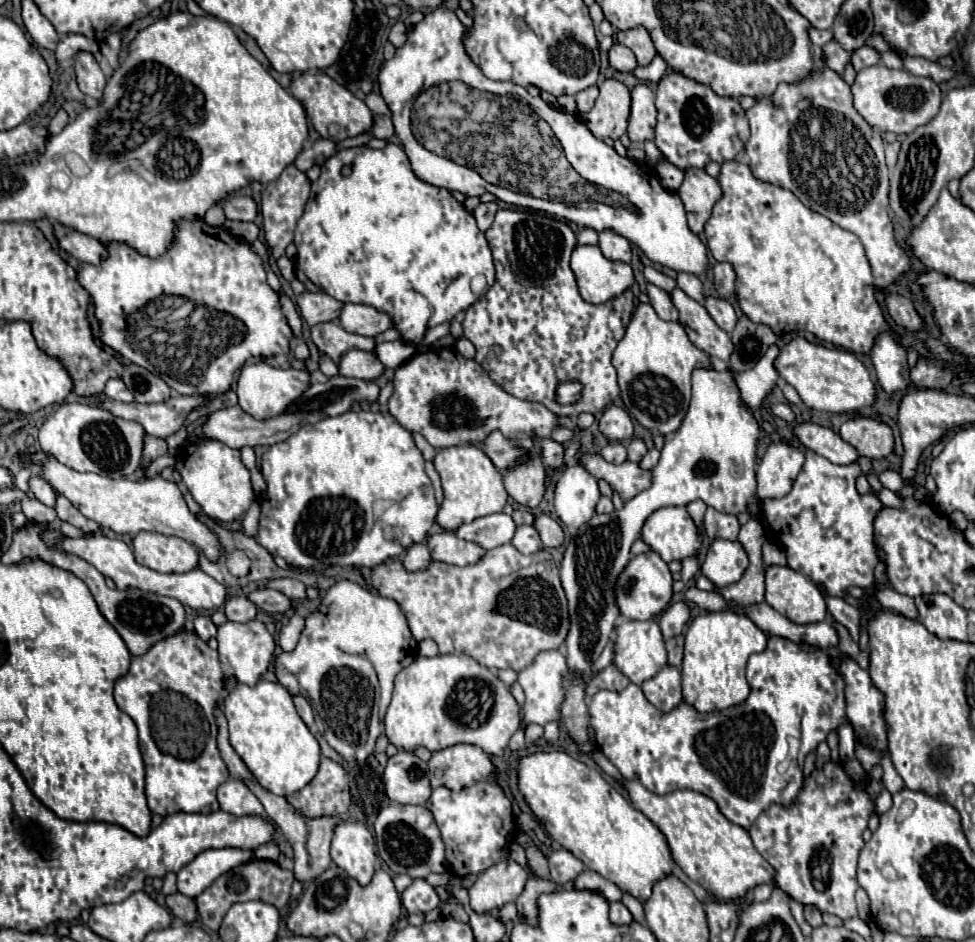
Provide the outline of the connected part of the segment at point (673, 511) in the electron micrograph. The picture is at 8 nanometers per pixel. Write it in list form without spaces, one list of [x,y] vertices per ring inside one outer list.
[[[660,507],[642,527],[642,541],[650,545],[666,563],[696,555],[702,547],[700,531],[686,507]]]

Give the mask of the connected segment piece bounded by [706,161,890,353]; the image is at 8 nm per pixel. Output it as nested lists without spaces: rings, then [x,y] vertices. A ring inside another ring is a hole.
[[[724,161],[716,177],[722,197],[706,221],[708,249],[716,261],[728,261],[736,269],[738,305],[754,323],[772,327],[776,335],[788,331],[810,331],[820,341],[852,353],[870,353],[880,329],[890,329],[874,297],[874,279],[860,239],[832,223],[828,217],[808,209],[790,189],[754,177],[750,165]]]

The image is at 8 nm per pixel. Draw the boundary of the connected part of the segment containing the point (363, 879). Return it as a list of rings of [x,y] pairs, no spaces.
[[[348,821],[334,827],[332,861],[354,877],[360,885],[368,885],[374,875],[374,837],[366,825]]]

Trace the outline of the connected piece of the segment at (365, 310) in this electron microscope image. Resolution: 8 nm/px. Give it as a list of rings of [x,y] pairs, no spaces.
[[[348,303],[340,309],[338,321],[342,329],[346,329],[348,333],[366,335],[366,337],[376,337],[392,327],[392,319],[386,313],[372,309],[370,305]]]

